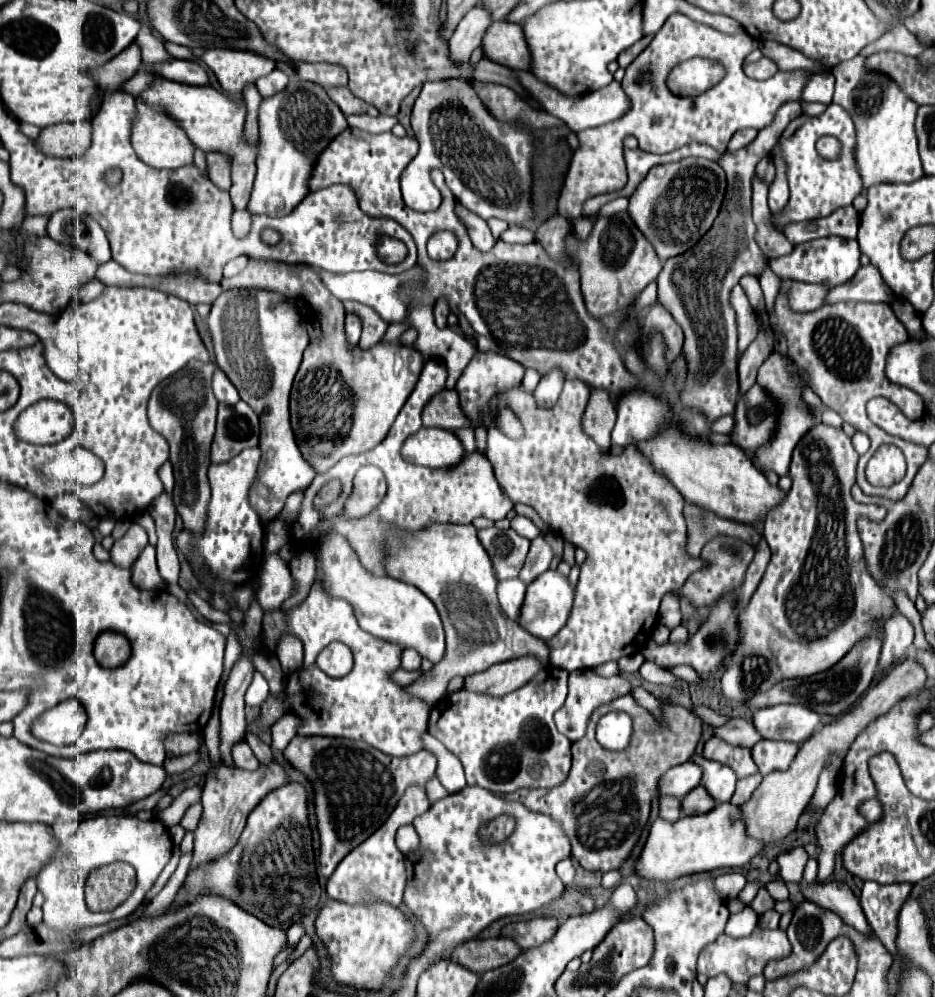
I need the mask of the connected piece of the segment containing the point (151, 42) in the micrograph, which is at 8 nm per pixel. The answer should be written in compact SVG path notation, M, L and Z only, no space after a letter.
M138 18L142 28L140 28L140 34L136 38L136 44L140 46L140 52L142 52L142 58L144 58L144 64L158 64L158 62L164 62L166 58L170 60L170 56L166 54L162 42L150 32L150 28L142 22L142 18Z

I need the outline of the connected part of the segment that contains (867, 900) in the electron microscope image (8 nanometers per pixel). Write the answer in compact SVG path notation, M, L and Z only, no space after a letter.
M864 882L862 886L862 894L860 894L860 906L862 912L870 924L870 928L876 932L876 936L882 940L882 944L892 952L894 958L898 958L896 954L896 918L898 918L898 910L900 906L906 902L908 894L910 894L910 884L892 884L892 886L880 886L876 882Z

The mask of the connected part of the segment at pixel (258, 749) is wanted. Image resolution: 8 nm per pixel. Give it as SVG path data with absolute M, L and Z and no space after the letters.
M246 734L246 742L250 744L250 748L252 748L254 756L260 760L260 764L268 764L268 762L272 762L272 760L274 760L274 754L272 754L270 746L268 746L268 744L264 744L258 736L254 736L254 734Z

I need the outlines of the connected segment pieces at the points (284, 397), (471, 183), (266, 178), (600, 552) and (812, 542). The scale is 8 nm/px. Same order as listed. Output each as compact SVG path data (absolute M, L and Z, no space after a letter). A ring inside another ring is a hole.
M224 290L212 304L208 324L212 330L214 352L218 368L230 378L240 392L240 398L260 416L260 448L266 460L262 462L258 482L272 494L266 500L256 500L256 510L262 522L276 518L286 498L292 492L306 490L316 476L316 470L306 462L296 446L296 438L290 426L290 388L296 370L302 360L302 352L308 346L306 322L294 310L294 304L268 290Z
M472 80L426 82L412 110L412 130L420 152L400 178L408 208L422 212L440 206L442 196L428 176L432 168L440 168L454 198L480 218L500 218L510 226L522 226L536 218L532 202L536 138L520 122L498 120L480 100Z
M292 78L286 90L262 100L260 106L260 144L256 156L256 180L248 202L252 214L286 216L310 192L308 182L318 156L328 148L332 138L348 128L340 108L328 98L326 90L312 82Z
M566 380L564 382L564 390L556 402L556 406L552 408L544 408L536 402L534 398L534 392L526 392L524 386L516 386L504 394L496 394L492 396L490 400L490 418L492 418L492 424L488 428L488 444L486 444L486 458L490 460L492 468L494 468L494 476L498 480L498 484L502 486L502 490L508 494L508 498L518 504L528 504L532 506L540 518L544 518L544 522L554 528L564 540L576 544L578 548L584 548L588 558L586 562L580 566L580 580L578 580L578 586L576 586L576 600L574 600L574 608L570 612L570 618L566 622L566 626L550 640L546 640L546 646L550 650L550 664L556 666L556 668L562 668L562 670L580 670L580 668L596 668L604 662L610 662L610 660L620 660L622 656L630 656L630 654L636 654L640 652L646 644L648 644L648 638L654 630L654 624L658 620L658 606L660 606L660 600L666 592L674 592L674 590L680 590L680 586L684 586L684 582L688 580L688 576L696 570L700 570L704 566L704 562L700 558L690 558L684 550L684 544L686 544L686 520L684 520L684 514L682 514L682 508L684 508L684 498L682 494L668 482L668 478L664 478L664 474L660 474L652 464L650 460L636 448L632 450L622 450L622 454L612 454L608 450L602 450L584 430L582 430L582 416L584 416L584 410L586 410L586 404L588 404L588 398L590 398L590 388L580 382L580 380ZM502 408L510 408L516 418L520 418L520 424L524 426L524 436L522 440L510 440L494 422L494 418L498 418L500 410Z
M816 424L812 426L802 438L800 442L796 444L794 448L794 454L792 454L792 462L790 462L790 478L792 478L792 488L784 500L784 506L772 510L772 514L768 516L768 522L764 526L764 538L772 550L772 560L766 568L766 574L758 586L758 590L754 592L750 604L742 610L740 614L740 632L742 632L742 640L740 644L736 646L736 652L732 656L732 662L730 666L726 668L724 676L722 676L722 694L728 702L746 702L750 700L754 694L762 692L762 690L770 690L776 682L782 682L786 678L806 678L806 676L812 676L812 674L818 674L818 672L824 672L828 670L830 666L834 666L858 640L862 640L864 636L868 636L870 632L870 622L872 618L890 618L892 612L896 610L894 606L894 600L884 596L884 592L878 588L878 584L874 582L874 578L868 574L868 568L866 568L866 562L864 562L864 548L862 548L862 540L860 540L860 532L858 532L858 518L866 516L868 520L872 522L882 522L886 518L886 510L880 508L880 506L866 506L866 504L858 504L854 502L854 498L850 496L850 488L852 484L856 482L856 464L858 464L858 454L856 450L852 448L852 440L850 436L846 436L846 432L842 428L834 428L834 426L828 426L828 424Z

